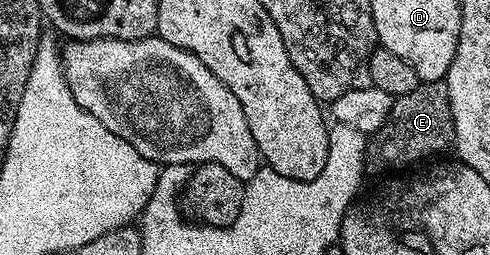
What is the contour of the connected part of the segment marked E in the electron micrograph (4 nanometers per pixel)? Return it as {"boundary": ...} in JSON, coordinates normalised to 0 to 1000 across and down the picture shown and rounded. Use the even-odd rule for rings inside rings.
{"boundary":[[[912,322],[855,325],[837,365],[806,376],[796,459],[755,533],[751,608],[767,620],[784,655],[802,655],[816,671],[822,655],[841,655],[896,592],[924,573],[927,490],[918,427],[918,365]]]}

